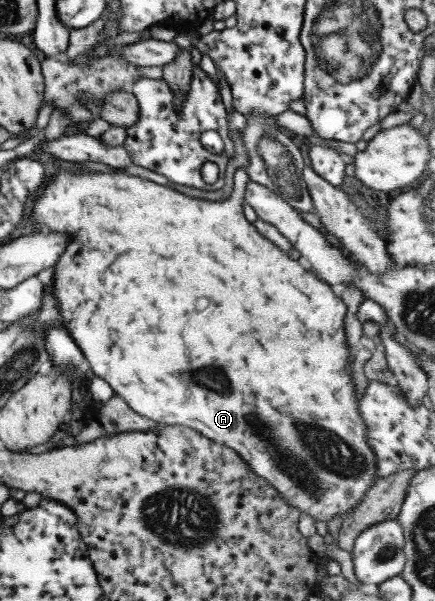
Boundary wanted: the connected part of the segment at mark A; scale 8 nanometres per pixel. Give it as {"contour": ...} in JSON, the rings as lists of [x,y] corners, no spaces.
{"contour":[[[240,167],[233,173],[233,188],[228,199],[222,201],[210,201],[200,198],[194,198],[186,196],[175,189],[166,185],[156,184],[150,180],[143,179],[142,177],[128,175],[123,170],[113,170],[111,172],[89,172],[84,174],[80,169],[68,170],[68,168],[60,168],[58,171],[48,179],[48,182],[43,182],[42,188],[38,190],[38,193],[34,195],[32,200],[32,207],[28,214],[28,220],[34,224],[41,232],[56,232],[56,234],[70,234],[68,236],[68,244],[66,248],[60,254],[58,262],[54,263],[51,273],[52,280],[52,296],[55,301],[55,308],[58,312],[58,322],[63,329],[72,338],[72,341],[80,348],[84,358],[90,365],[90,376],[96,376],[108,383],[108,386],[112,388],[114,394],[118,395],[134,412],[148,417],[153,420],[156,425],[180,425],[182,427],[188,427],[194,429],[195,432],[200,433],[205,438],[208,438],[215,444],[220,444],[226,448],[230,448],[236,452],[236,455],[240,459],[244,459],[244,463],[264,479],[264,482],[270,483],[270,486],[274,487],[280,496],[284,498],[288,505],[300,509],[300,512],[309,514],[314,522],[316,520],[323,520],[329,522],[334,514],[344,515],[348,514],[348,511],[352,511],[352,508],[356,507],[360,503],[360,499],[364,497],[364,493],[368,490],[368,487],[376,480],[376,460],[374,460],[374,452],[368,447],[367,437],[365,436],[366,426],[364,426],[364,420],[358,412],[360,408],[358,399],[355,398],[354,385],[351,382],[351,373],[345,372],[347,360],[349,359],[347,345],[345,344],[345,333],[343,328],[343,320],[345,319],[346,306],[342,303],[340,297],[337,297],[332,292],[330,285],[324,283],[320,278],[315,276],[311,270],[301,260],[292,260],[288,257],[286,251],[282,251],[274,245],[274,243],[264,238],[256,229],[252,223],[248,222],[244,215],[242,215],[243,196],[245,192],[246,183],[249,181],[248,176],[244,171],[244,168]]]}

